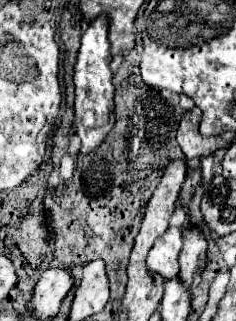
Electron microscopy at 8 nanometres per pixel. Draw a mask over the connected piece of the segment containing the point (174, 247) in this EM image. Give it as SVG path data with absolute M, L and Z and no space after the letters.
M169 227L151 247L147 255L147 267L151 273L159 273L165 279L171 279L179 273L179 251L181 251L183 239L179 227Z

